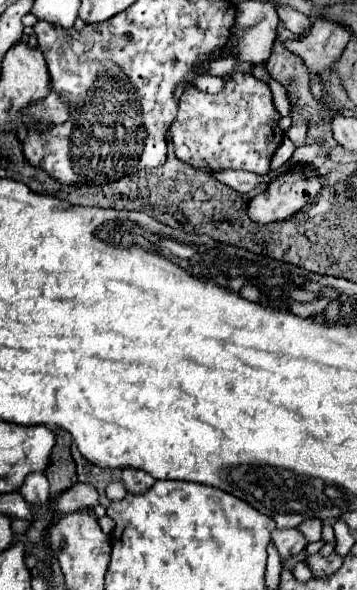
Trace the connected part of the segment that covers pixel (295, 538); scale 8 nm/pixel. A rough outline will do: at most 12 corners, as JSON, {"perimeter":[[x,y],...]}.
{"perimeter":[[298,528],[272,532],[282,560],[300,554],[306,546]]}

